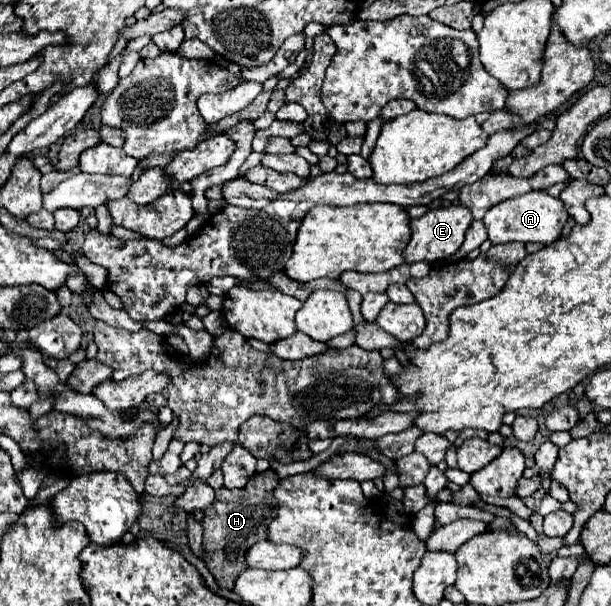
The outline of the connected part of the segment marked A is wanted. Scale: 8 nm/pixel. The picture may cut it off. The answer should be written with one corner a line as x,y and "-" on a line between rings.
533,190
529,194
509,198
505,202
495,204
483,218
487,226
487,234
491,244
507,244
507,242
541,242
551,244
561,236
561,230
567,222
569,214
559,198
553,198
545,190

